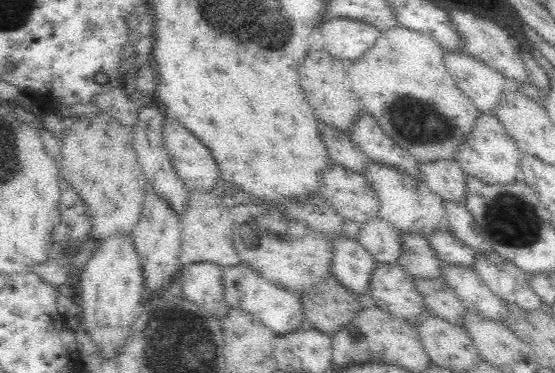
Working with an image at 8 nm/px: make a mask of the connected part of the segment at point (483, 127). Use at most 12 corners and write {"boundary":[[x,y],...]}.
{"boundary":[[482,114],[455,159],[488,184],[518,181],[521,151]]}

